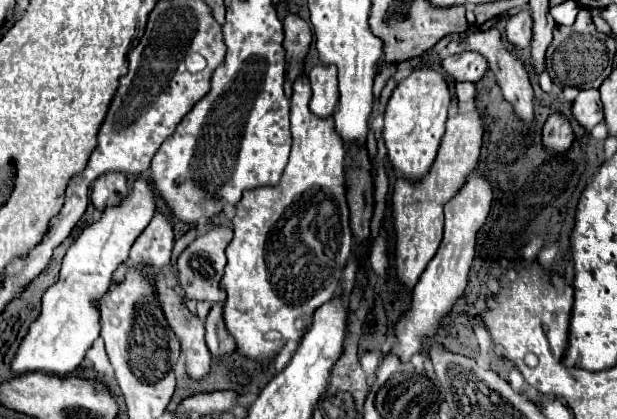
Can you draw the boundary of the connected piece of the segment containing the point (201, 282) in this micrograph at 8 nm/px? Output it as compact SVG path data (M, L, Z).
M218 225L206 231L204 235L198 235L196 241L184 249L184 253L178 257L178 281L184 293L184 299L194 299L194 301L210 301L210 303L222 303L224 301L224 291L220 289L220 277L224 275L224 265L226 265L226 255L224 249L232 241L232 229Z

